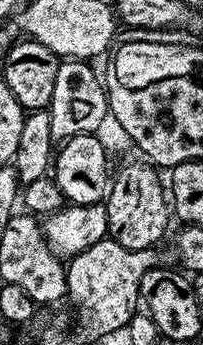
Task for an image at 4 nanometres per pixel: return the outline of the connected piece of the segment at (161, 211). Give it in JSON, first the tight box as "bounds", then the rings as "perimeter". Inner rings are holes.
{"bounds":[105,162,169,249],"perimeter":[[[150,162],[127,163],[119,172],[114,172],[105,196],[107,206],[106,234],[125,249],[149,249],[160,242],[167,231],[169,195],[165,183],[159,180],[160,172]]]}

